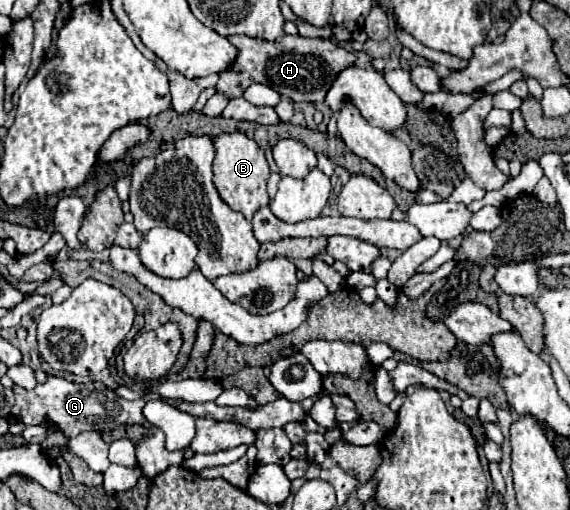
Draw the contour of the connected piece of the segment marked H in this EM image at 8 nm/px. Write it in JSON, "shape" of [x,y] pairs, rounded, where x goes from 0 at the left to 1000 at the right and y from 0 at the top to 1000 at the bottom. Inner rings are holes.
{"shape":[[[405,69],[398,76],[416,92],[416,112],[395,139],[388,139],[381,178],[395,182],[402,194],[423,190],[444,163],[461,163],[479,171],[496,190],[507,190],[511,198],[556,202],[570,194],[570,182],[588,159],[588,147],[623,120],[619,104],[609,104],[574,76],[535,76],[528,69],[500,69],[486,84],[444,76],[433,69]]]}

